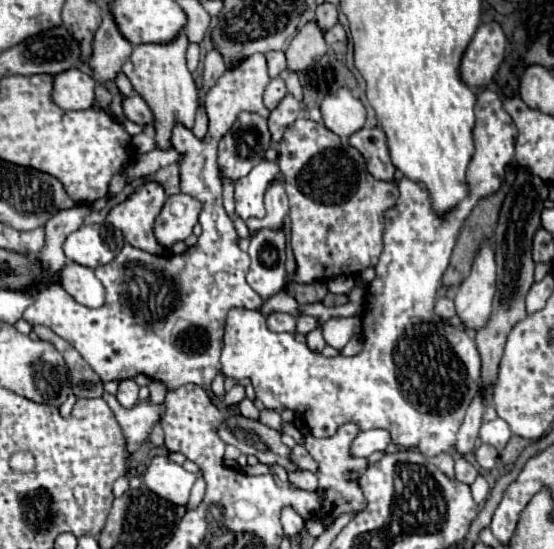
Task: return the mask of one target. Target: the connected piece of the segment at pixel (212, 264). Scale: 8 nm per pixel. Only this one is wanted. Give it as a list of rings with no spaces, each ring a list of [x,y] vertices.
[[[254,54],[246,58],[238,66],[226,70],[208,90],[206,138],[198,140],[180,124],[172,132],[174,148],[184,154],[180,160],[182,192],[204,202],[204,210],[200,212],[202,234],[192,248],[178,256],[158,256],[126,244],[110,264],[94,270],[96,278],[106,288],[106,302],[100,308],[86,308],[84,304],[74,302],[60,284],[52,282],[40,292],[38,300],[24,310],[22,318],[28,324],[48,326],[60,338],[68,340],[102,382],[134,378],[136,374],[160,380],[168,390],[192,382],[202,386],[218,406],[210,392],[210,382],[220,370],[226,314],[230,308],[260,310],[262,298],[246,282],[250,258],[248,252],[240,250],[240,236],[222,206],[222,180],[216,164],[216,148],[218,140],[232,128],[240,112],[258,112],[268,118],[270,112],[262,104],[268,82],[266,56]]]

